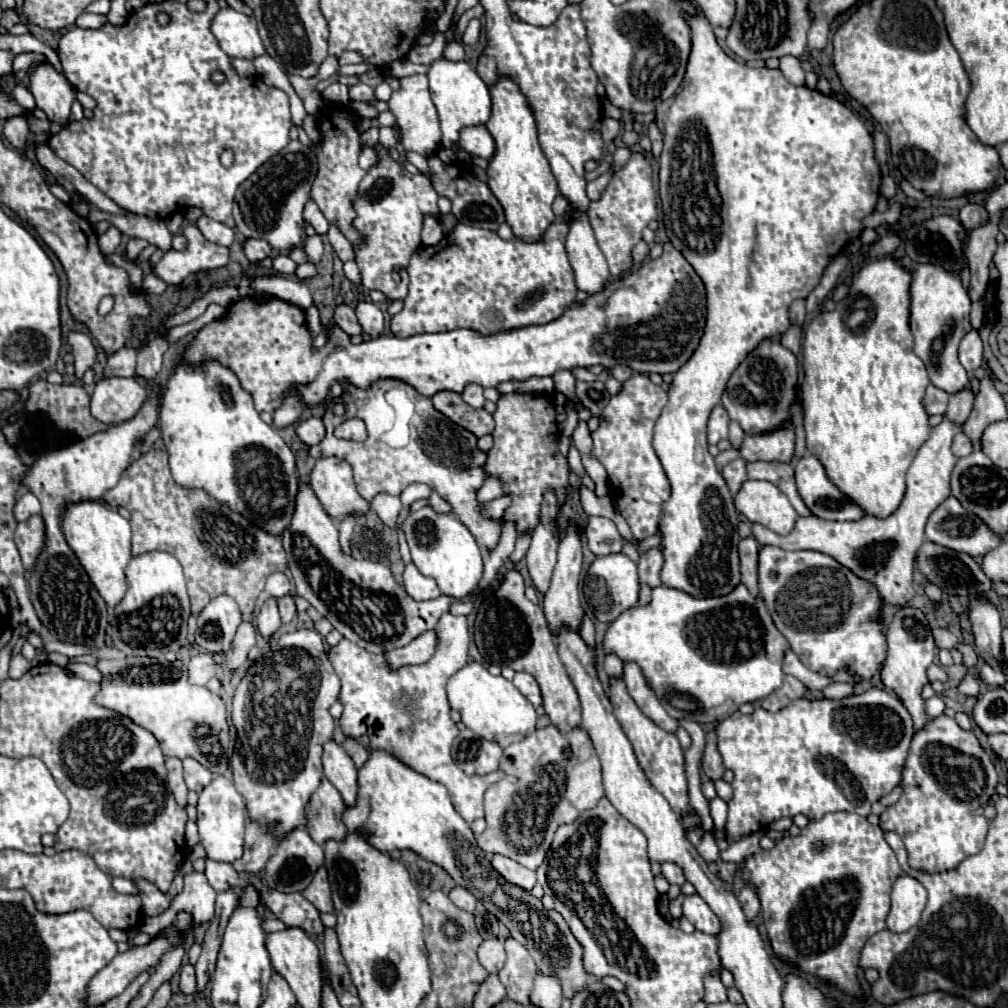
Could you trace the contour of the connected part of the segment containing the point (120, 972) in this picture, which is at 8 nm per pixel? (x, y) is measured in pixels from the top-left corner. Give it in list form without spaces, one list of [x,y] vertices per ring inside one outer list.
[[[179,911],[177,917],[175,917],[175,921],[173,921],[173,925],[161,929],[161,931],[157,933],[157,937],[151,937],[149,943],[139,945],[139,947],[131,947],[131,949],[125,951],[125,953],[117,953],[117,957],[115,957],[105,969],[101,969],[101,973],[97,973],[97,975],[91,979],[91,983],[89,983],[89,987],[87,987],[87,1003],[89,1003],[89,1005],[103,1005],[105,1001],[117,997],[135,977],[139,977],[143,971],[149,971],[149,967],[157,967],[157,965],[161,963],[161,959],[163,959],[165,953],[173,951],[177,945],[183,945],[183,943],[187,941],[187,935],[189,935],[189,931],[191,931],[193,927],[195,927],[193,915],[187,913],[187,911]]]

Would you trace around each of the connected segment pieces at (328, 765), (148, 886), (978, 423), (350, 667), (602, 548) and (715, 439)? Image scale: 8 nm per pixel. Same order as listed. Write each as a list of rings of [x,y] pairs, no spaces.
[[[329,739],[323,749],[323,773],[337,787],[347,805],[355,803],[357,795],[357,767],[347,751],[335,741]]]
[[[181,873],[175,875],[173,885],[171,885],[171,889],[169,889],[167,893],[161,893],[153,883],[143,881],[143,879],[135,881],[135,885],[139,887],[139,897],[143,899],[145,915],[147,915],[147,917],[153,917],[153,915],[163,913],[163,911],[171,905],[171,901],[183,891],[183,875],[181,875]]]
[[[987,369],[987,377],[981,379],[979,385],[979,393],[975,395],[975,405],[973,411],[969,415],[969,419],[965,421],[963,429],[967,433],[967,437],[971,437],[973,441],[973,449],[979,449],[979,441],[981,441],[981,433],[989,423],[1007,419],[1007,411],[1005,411],[1005,401],[1001,397],[1001,393],[995,389],[993,383],[993,373]]]
[[[445,613],[435,631],[439,635],[439,645],[433,659],[423,665],[403,665],[399,669],[391,669],[383,655],[369,653],[349,639],[341,639],[335,647],[331,647],[327,655],[341,679],[339,701],[345,707],[339,725],[345,735],[367,735],[371,749],[391,751],[415,771],[443,783],[457,813],[467,823],[473,823],[485,815],[485,789],[499,781],[503,773],[493,771],[489,775],[465,775],[451,759],[451,743],[459,729],[449,717],[445,681],[467,663],[467,617]]]
[[[587,517],[585,525],[587,545],[595,555],[619,553],[623,547],[623,537],[619,535],[615,523],[605,517]]]
[[[717,405],[711,411],[709,423],[707,423],[707,439],[711,445],[717,445],[721,439],[727,439],[727,423],[729,423],[729,415],[721,405]]]

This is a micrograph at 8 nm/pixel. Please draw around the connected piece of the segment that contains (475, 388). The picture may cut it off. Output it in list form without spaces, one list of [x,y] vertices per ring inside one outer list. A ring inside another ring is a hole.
[[[467,385],[465,391],[461,393],[463,401],[469,403],[471,407],[483,407],[485,397],[483,397],[483,387],[481,385]]]

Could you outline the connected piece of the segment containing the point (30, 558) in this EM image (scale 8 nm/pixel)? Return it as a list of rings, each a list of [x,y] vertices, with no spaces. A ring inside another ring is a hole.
[[[33,515],[27,521],[17,523],[15,543],[19,547],[25,569],[33,569],[33,563],[45,543],[45,525],[41,515]]]

